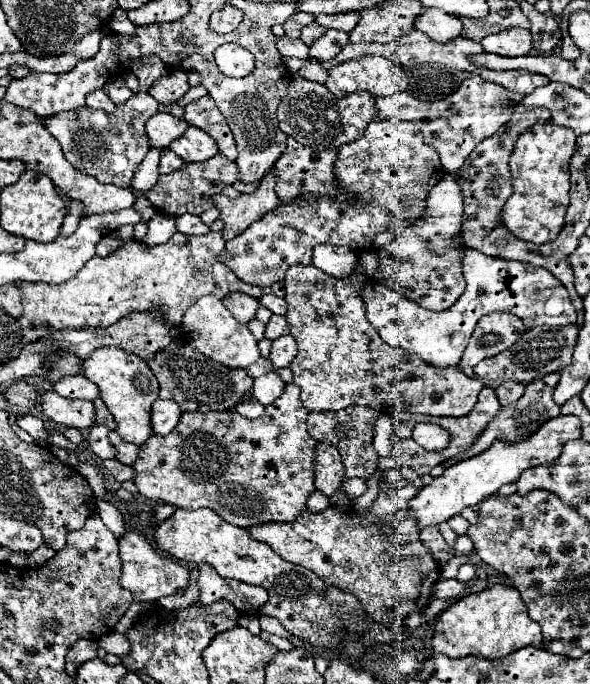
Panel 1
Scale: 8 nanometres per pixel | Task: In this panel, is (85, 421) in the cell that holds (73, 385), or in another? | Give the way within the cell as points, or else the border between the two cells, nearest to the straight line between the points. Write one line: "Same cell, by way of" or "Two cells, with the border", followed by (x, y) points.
Two cells, with the border (54, 389), (55, 392), (57, 392), (57, 394), (60, 394), (62, 397), (65, 398), (93, 401)

